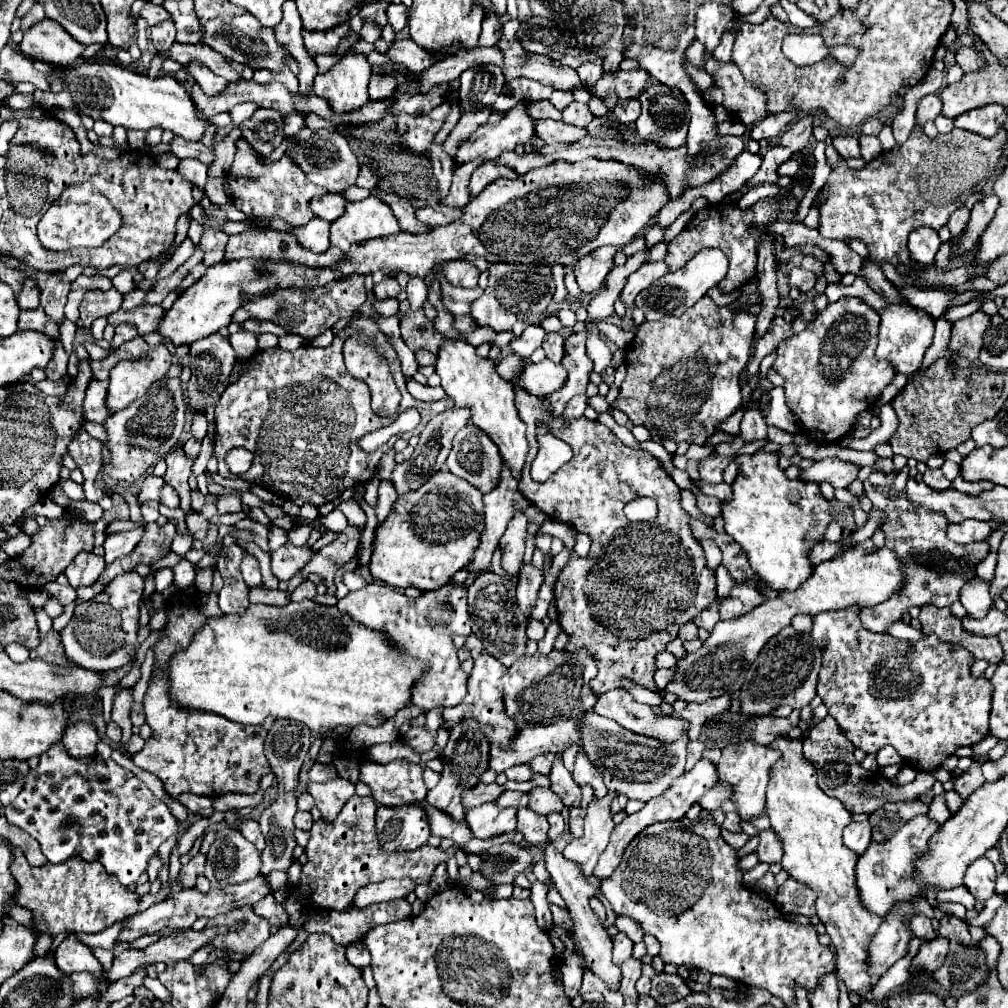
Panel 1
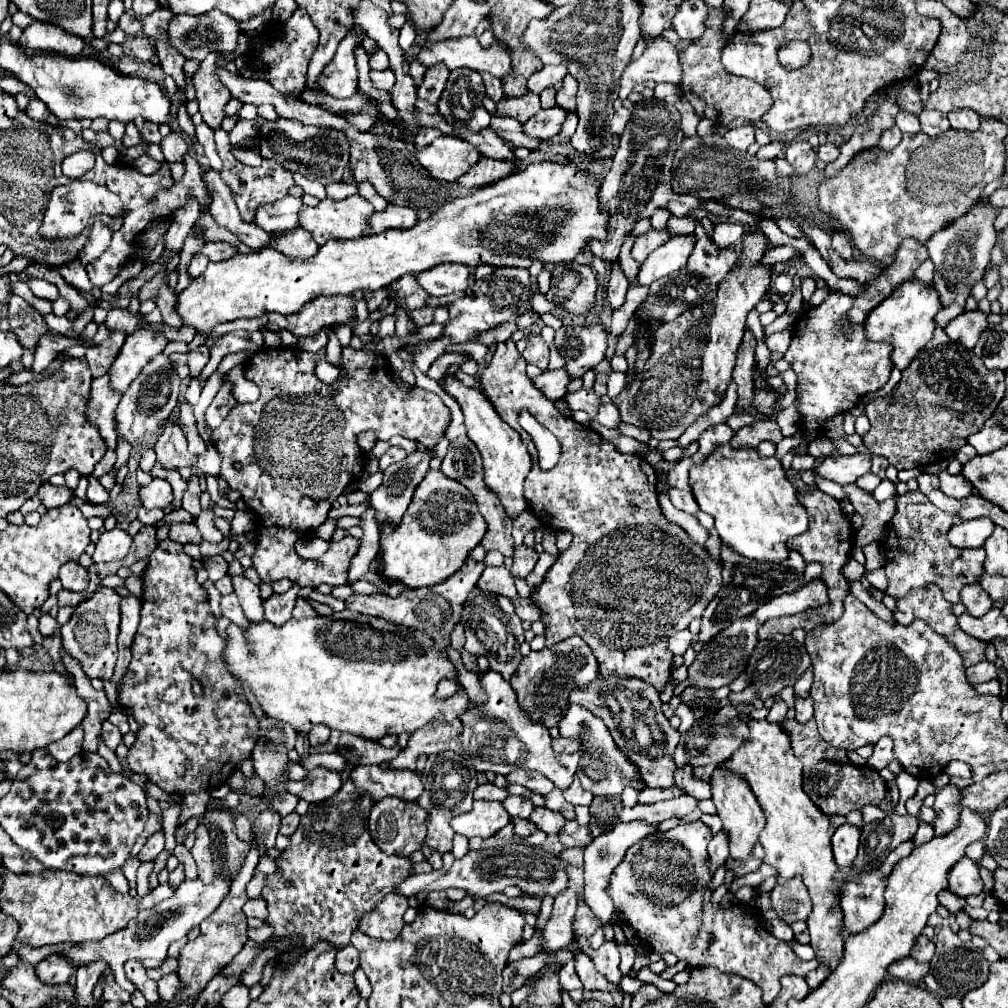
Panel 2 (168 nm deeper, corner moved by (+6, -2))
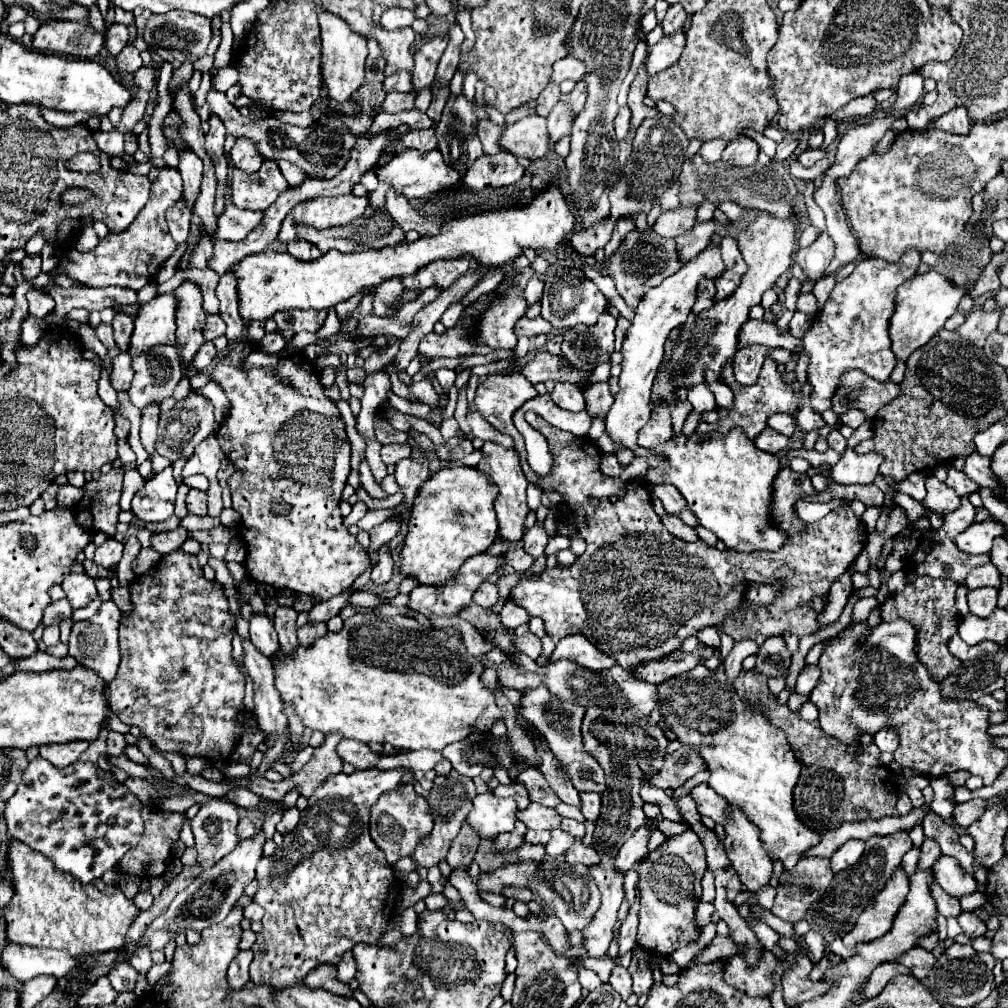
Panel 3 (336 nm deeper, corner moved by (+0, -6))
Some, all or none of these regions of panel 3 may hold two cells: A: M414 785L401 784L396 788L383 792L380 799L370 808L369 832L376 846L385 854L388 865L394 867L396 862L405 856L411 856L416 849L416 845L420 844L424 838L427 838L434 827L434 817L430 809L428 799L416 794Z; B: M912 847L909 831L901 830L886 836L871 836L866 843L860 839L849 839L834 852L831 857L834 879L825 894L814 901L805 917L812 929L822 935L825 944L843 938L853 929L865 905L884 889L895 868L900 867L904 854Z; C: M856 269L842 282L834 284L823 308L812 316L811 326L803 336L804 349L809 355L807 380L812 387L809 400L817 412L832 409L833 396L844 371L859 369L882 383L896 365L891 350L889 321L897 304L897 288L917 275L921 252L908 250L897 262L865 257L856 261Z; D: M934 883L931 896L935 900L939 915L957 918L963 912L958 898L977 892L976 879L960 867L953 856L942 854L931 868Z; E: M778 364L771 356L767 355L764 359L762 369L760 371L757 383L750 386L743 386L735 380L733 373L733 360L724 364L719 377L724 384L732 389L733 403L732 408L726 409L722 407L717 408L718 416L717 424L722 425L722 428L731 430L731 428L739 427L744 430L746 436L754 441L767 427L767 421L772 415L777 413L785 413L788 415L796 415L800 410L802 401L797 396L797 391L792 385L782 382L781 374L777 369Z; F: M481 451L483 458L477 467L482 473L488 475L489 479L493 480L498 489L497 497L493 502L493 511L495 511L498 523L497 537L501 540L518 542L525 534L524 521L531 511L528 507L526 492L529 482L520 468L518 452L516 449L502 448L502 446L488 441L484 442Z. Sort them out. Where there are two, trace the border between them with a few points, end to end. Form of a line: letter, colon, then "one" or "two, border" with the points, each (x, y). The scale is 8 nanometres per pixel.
A: one
B: two, border (865, 843), (861, 855), (849, 868), (834, 873)
C: one
D: two, border (934, 883), (946, 891), (957, 899)
E: one
F: one

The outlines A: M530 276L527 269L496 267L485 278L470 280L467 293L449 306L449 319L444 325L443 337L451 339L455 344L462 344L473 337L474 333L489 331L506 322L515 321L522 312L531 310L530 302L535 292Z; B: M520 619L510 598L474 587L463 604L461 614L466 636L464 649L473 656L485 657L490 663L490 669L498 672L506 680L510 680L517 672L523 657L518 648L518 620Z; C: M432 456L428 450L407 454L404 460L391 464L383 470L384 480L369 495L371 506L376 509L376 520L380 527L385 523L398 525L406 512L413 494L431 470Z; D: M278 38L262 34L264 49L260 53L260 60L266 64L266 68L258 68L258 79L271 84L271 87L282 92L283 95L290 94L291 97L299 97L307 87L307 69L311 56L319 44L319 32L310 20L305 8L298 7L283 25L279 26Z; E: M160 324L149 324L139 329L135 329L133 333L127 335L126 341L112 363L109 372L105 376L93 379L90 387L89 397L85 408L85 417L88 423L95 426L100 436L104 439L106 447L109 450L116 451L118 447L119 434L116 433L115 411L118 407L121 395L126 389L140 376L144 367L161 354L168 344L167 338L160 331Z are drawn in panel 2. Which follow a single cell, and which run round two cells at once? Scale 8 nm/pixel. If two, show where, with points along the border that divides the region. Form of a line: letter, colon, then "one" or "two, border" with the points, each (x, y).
A: one
B: one
C: one
D: one
E: two, border (107, 374), (108, 385), (120, 395)

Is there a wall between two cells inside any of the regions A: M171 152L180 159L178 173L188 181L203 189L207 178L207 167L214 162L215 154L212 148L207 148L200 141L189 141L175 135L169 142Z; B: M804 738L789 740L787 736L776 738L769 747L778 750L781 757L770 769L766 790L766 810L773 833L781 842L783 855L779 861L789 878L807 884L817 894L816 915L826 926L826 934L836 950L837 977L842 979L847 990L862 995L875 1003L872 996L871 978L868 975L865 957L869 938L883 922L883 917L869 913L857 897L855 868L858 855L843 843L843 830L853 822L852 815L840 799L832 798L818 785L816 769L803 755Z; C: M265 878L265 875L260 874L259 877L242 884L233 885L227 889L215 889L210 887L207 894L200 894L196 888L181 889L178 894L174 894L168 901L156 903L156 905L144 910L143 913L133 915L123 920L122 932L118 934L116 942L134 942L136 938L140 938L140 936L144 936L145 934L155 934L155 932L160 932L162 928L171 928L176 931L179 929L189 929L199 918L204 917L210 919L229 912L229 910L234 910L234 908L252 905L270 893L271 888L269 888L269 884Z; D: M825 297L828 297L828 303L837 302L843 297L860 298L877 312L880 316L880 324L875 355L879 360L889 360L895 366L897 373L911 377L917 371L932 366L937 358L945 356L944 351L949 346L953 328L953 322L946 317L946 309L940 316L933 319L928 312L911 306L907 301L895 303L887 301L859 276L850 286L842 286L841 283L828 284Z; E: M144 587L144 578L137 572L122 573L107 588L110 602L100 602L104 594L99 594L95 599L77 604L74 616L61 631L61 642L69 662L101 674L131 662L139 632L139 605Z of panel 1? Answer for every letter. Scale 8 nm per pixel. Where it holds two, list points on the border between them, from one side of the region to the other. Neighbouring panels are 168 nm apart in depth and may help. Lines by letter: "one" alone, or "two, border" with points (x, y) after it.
A: two, border (180, 159), (183, 157), (196, 158), (206, 167)
B: one
C: one
D: two, border (933, 319), (931, 341), (923, 355), (919, 370)
E: one

